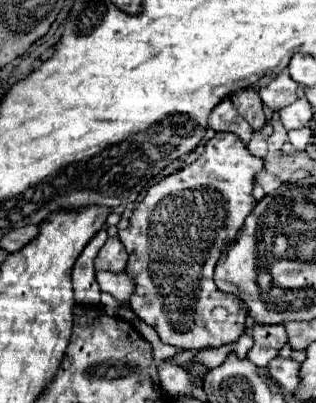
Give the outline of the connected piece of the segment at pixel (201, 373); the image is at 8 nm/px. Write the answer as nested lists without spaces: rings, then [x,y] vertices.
[[[193,361],[193,363],[187,363],[187,365],[183,365],[183,369],[187,371],[187,375],[189,375],[189,379],[197,385],[197,387],[203,387],[203,381],[205,381],[205,375],[207,375],[207,367],[203,365],[203,363],[197,363],[197,361]]]

